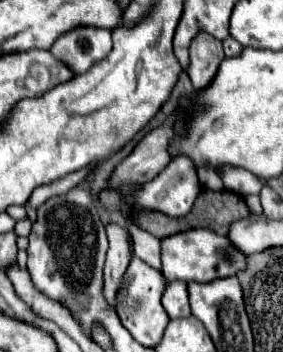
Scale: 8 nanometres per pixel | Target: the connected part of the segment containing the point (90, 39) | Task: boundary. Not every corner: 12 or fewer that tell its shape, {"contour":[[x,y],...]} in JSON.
{"contour":[[76,28],[50,52],[76,74],[112,50],[108,30]]}

